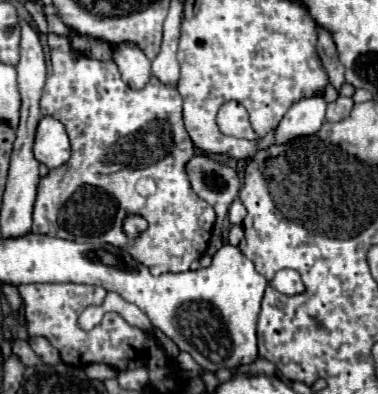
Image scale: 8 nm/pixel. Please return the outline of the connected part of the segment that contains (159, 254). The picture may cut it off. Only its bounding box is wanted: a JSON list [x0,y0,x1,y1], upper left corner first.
[32,34,216,276]

